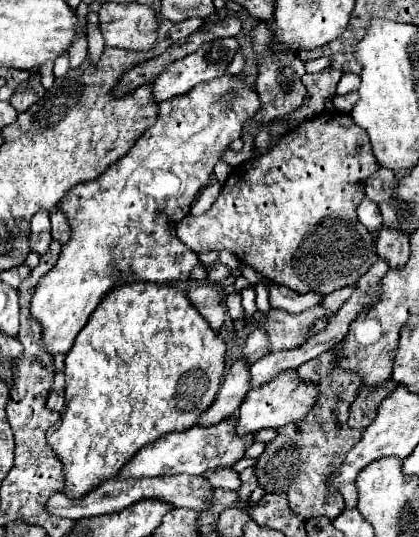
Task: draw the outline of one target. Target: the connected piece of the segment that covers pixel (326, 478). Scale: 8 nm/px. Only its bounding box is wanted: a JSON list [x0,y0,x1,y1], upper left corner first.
[255,351,361,519]

